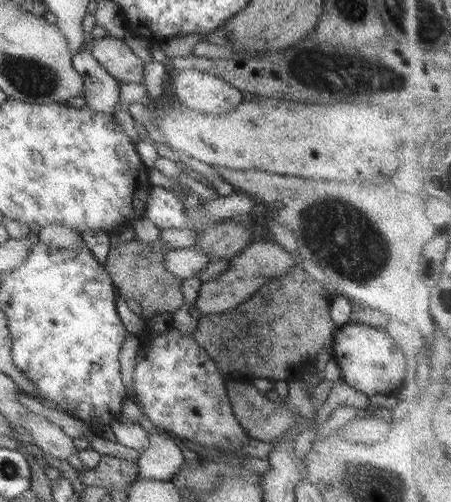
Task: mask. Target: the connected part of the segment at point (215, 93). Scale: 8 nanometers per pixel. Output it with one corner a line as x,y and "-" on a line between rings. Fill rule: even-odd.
182,69
175,71
172,78
180,104
206,115
230,113
246,98
245,93
210,72

